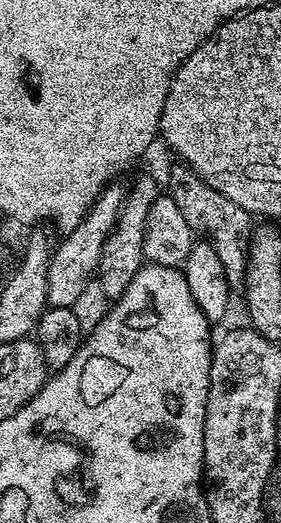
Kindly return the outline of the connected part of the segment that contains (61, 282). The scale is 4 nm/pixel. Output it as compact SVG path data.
M109 183L100 192L92 210L63 238L57 249L51 250L52 258L46 271L46 295L51 307L73 308L76 300L84 293L88 280L93 280L94 274L100 268L100 255L110 231L116 225L120 209L124 206L126 196L125 186Z

